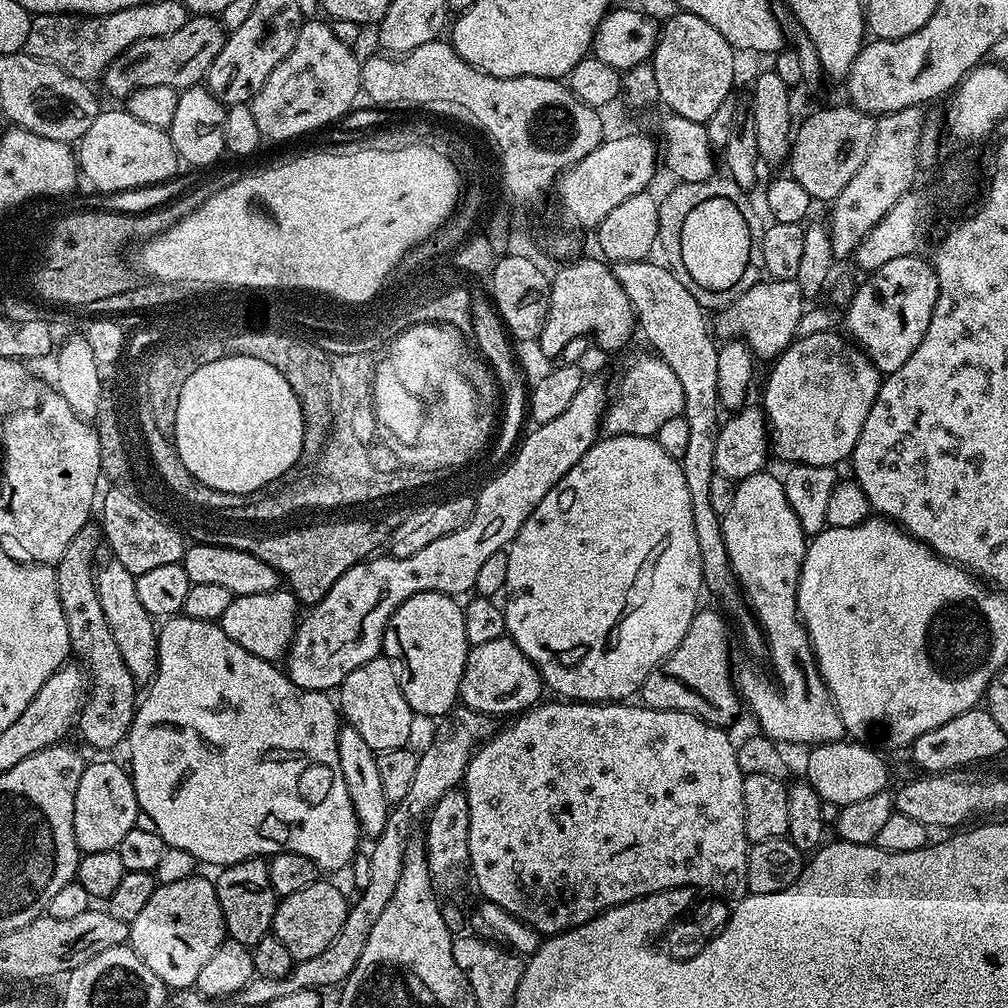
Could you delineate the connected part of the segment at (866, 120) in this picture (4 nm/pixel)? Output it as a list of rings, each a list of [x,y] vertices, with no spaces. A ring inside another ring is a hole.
[[[843,102],[837,108],[820,108],[795,125],[791,133],[791,148],[786,161],[787,171],[804,187],[813,201],[831,202],[842,194],[846,182],[858,174],[870,146],[874,142],[876,122],[868,113]]]

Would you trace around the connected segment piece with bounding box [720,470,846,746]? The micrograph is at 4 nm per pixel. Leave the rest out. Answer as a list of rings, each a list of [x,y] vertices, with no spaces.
[[[761,470],[750,474],[750,478],[739,481],[734,494],[734,503],[730,506],[730,510],[726,510],[726,514],[721,519],[722,538],[726,538],[726,554],[730,554],[730,566],[734,570],[737,580],[740,582],[743,595],[746,597],[746,603],[759,621],[761,628],[764,630],[764,638],[766,641],[766,656],[772,659],[772,668],[776,671],[776,676],[780,679],[780,688],[772,680],[767,680],[760,672],[744,672],[738,676],[738,691],[740,699],[750,711],[756,715],[756,720],[760,723],[759,731],[763,735],[769,736],[772,740],[779,742],[781,745],[787,744],[808,744],[807,746],[815,746],[818,744],[829,744],[835,740],[845,739],[844,723],[838,714],[838,710],[834,706],[832,696],[828,693],[828,688],[824,684],[824,679],[820,676],[820,671],[816,665],[816,656],[812,652],[812,643],[808,637],[808,631],[804,629],[804,621],[800,618],[798,610],[798,582],[800,581],[800,571],[802,570],[802,562],[804,561],[804,550],[806,547],[806,537],[802,526],[798,522],[798,517],[794,515],[794,510],[790,510],[790,502],[786,502],[786,490],[784,489],[784,481],[779,475],[771,476],[768,470]]]

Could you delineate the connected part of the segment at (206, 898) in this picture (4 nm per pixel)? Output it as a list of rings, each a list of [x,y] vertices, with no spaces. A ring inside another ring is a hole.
[[[188,876],[185,880],[172,880],[169,884],[161,883],[150,894],[150,902],[130,922],[130,947],[162,978],[162,982],[169,989],[191,988],[196,983],[198,973],[202,966],[218,950],[218,946],[226,939],[224,931],[224,919],[222,918],[222,906],[218,906],[218,894],[215,883],[211,879],[203,880],[200,876]]]

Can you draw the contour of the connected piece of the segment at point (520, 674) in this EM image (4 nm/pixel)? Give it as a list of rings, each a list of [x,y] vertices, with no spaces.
[[[503,635],[494,638],[494,642],[482,642],[469,647],[460,683],[459,703],[470,710],[484,712],[487,716],[512,718],[541,703],[540,691],[543,693],[545,688],[534,662],[530,662],[530,658],[518,650],[513,640]]]

